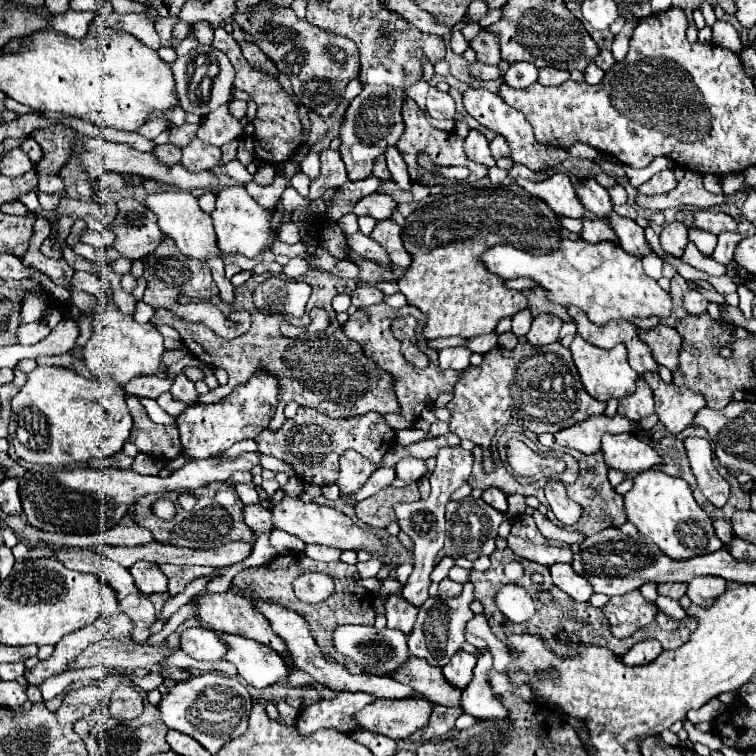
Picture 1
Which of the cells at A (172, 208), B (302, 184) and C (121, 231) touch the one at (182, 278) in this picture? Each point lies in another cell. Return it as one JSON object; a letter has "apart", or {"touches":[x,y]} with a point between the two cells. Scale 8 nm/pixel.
{"A":{"touches":[182,252]},"B":"apart","C":{"touches":[156,248]}}

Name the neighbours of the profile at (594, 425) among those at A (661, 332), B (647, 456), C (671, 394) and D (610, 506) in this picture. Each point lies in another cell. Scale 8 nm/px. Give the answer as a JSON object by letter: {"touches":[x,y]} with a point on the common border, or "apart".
{"A":"apart","B":{"touches":[612,433]},"C":"apart","D":{"touches":[577,450]}}

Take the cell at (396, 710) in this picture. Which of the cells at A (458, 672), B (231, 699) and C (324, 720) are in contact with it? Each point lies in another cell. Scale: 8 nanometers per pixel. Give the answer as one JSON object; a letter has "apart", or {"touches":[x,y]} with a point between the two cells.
{"A":"apart","B":"apart","C":{"touches":[360,710]}}

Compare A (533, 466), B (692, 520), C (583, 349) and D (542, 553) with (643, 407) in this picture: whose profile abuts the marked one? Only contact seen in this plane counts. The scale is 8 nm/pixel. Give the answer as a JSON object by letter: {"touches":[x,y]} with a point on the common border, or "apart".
{"A":"apart","B":"apart","C":{"touches":[633,391]},"D":"apart"}

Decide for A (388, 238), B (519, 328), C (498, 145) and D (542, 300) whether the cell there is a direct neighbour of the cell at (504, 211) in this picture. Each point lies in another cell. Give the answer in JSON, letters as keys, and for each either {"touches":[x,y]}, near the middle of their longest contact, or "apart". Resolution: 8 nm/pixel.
{"A":{"touches":[405,249]},"B":{"touches":[519,311]},"C":"apart","D":{"touches":[527,298]}}

